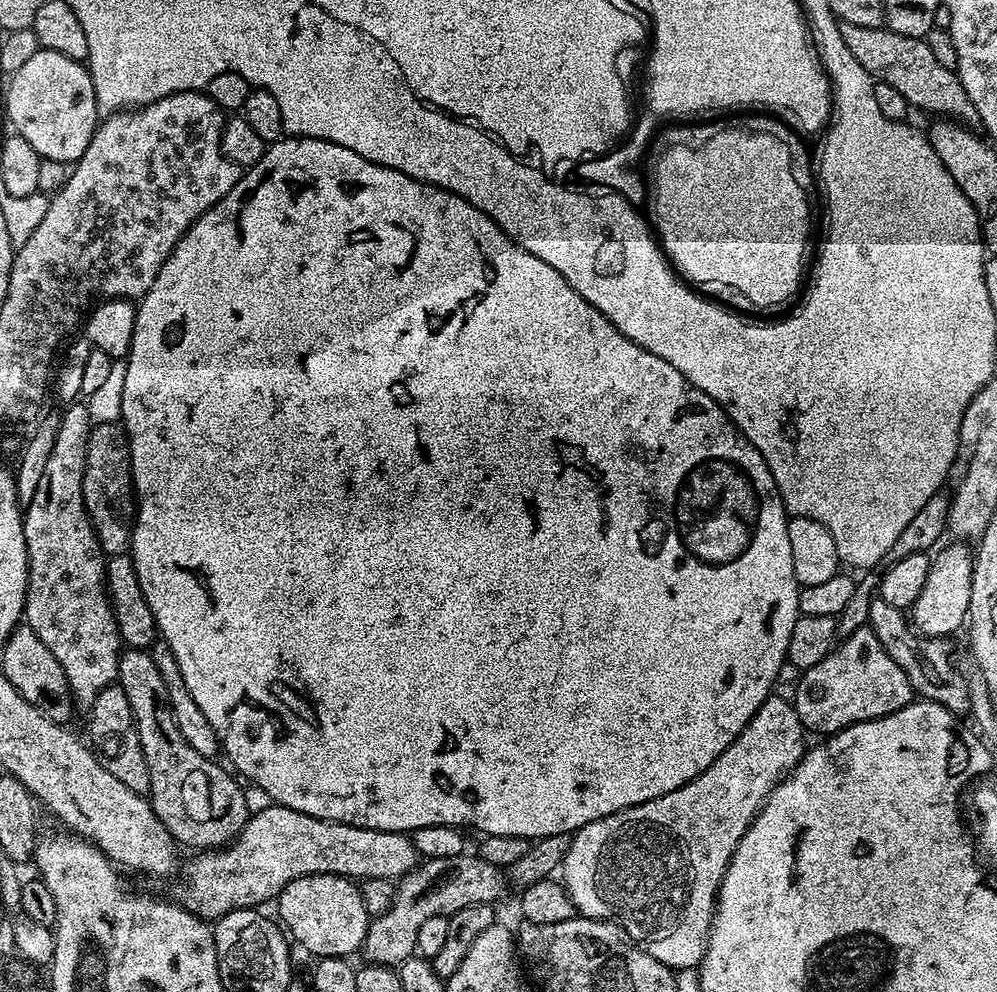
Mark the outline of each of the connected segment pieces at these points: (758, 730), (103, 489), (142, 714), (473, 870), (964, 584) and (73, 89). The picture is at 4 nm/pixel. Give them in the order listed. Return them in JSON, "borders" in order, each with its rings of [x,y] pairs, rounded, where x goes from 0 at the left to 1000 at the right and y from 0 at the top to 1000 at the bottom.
{"borders":[[[[775,700],[771,702],[768,708],[764,708],[764,712],[756,720],[756,724],[752,724],[750,731],[738,741],[736,748],[732,748],[732,752],[728,752],[728,756],[724,756],[724,760],[720,760],[718,767],[707,778],[700,780],[700,784],[688,788],[688,792],[684,792],[672,800],[664,800],[664,804],[644,808],[640,813],[629,815],[620,821],[612,821],[608,825],[597,827],[581,835],[573,844],[574,851],[571,853],[571,857],[568,858],[564,870],[564,880],[566,879],[564,890],[566,896],[572,901],[579,920],[591,927],[608,927],[622,932],[626,936],[626,941],[640,955],[648,962],[660,966],[660,970],[664,970],[670,976],[675,978],[698,976],[708,962],[710,943],[714,940],[714,924],[718,922],[718,903],[722,900],[724,887],[732,873],[736,857],[740,853],[740,849],[744,849],[744,841],[748,841],[748,837],[754,832],[756,825],[766,816],[770,802],[777,796],[779,790],[806,763],[808,757],[806,742],[808,743],[808,735],[806,735],[804,728],[800,724],[797,709],[793,705],[785,706],[781,700]]],[[[123,426],[98,427],[88,435],[86,474],[80,483],[80,493],[105,561],[127,557],[132,547],[130,533],[136,523],[136,501],[132,491],[132,459]]],[[[125,652],[120,659],[116,685],[120,695],[130,708],[130,716],[136,725],[138,744],[142,748],[142,760],[150,780],[150,809],[154,821],[166,833],[166,837],[175,844],[178,852],[185,851],[192,857],[212,857],[232,851],[238,841],[245,836],[245,830],[251,822],[246,795],[241,794],[236,781],[221,774],[216,765],[199,760],[187,744],[183,744],[183,736],[179,736],[179,728],[175,724],[175,716],[171,708],[171,700],[166,696],[166,688],[162,688],[162,679],[158,671],[154,671],[151,656]]],[[[480,861],[425,867],[400,888],[397,907],[391,916],[382,923],[372,924],[363,957],[364,967],[370,972],[400,974],[417,960],[419,936],[423,929],[436,923],[454,923],[467,913],[496,912],[497,906],[506,899],[506,891],[507,880],[487,869]]],[[[955,548],[952,552],[946,552],[938,557],[940,560],[932,568],[929,591],[925,591],[921,607],[917,607],[913,614],[914,628],[925,641],[954,642],[954,637],[961,636],[963,632],[964,636],[971,624],[976,553],[971,553],[967,548]]],[[[39,51],[30,58],[22,71],[11,74],[8,85],[8,121],[13,125],[15,136],[26,139],[34,151],[38,151],[41,162],[53,160],[71,167],[86,155],[86,147],[90,147],[90,139],[96,133],[98,114],[96,112],[96,96],[94,83],[87,68],[79,60],[71,60],[57,52]]]]}

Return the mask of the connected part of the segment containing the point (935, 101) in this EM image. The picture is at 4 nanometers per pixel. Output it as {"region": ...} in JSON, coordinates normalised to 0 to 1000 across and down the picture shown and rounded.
{"region":[[[889,26],[879,28],[879,34],[883,36],[883,40],[877,40],[877,69],[871,72],[876,82],[897,87],[897,91],[901,91],[916,110],[940,113],[940,118],[954,119],[964,127],[983,125],[981,111],[977,111],[977,103],[973,103],[973,95],[969,95],[963,78],[937,58],[937,53],[928,39],[909,38],[909,34],[897,34],[897,30]]]}

